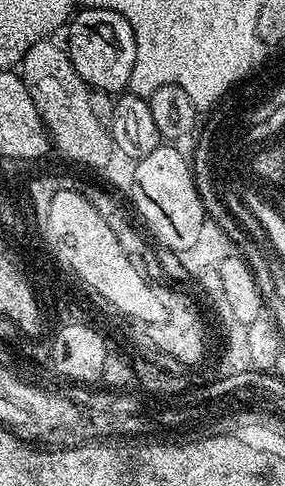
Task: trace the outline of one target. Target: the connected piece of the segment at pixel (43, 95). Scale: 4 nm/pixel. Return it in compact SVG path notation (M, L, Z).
M55 40L33 44L21 63L21 77L37 112L43 118L48 135L65 133L69 140L103 140L112 142L109 130L97 122L89 106L91 90L77 76L66 49Z

